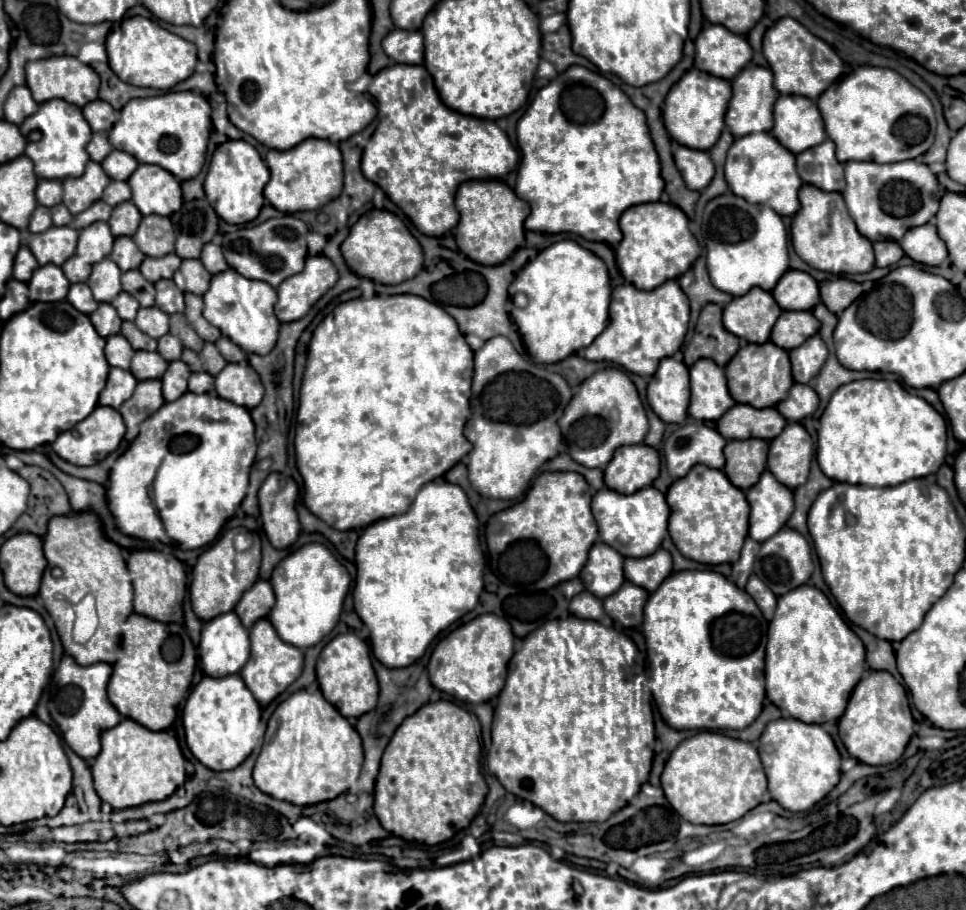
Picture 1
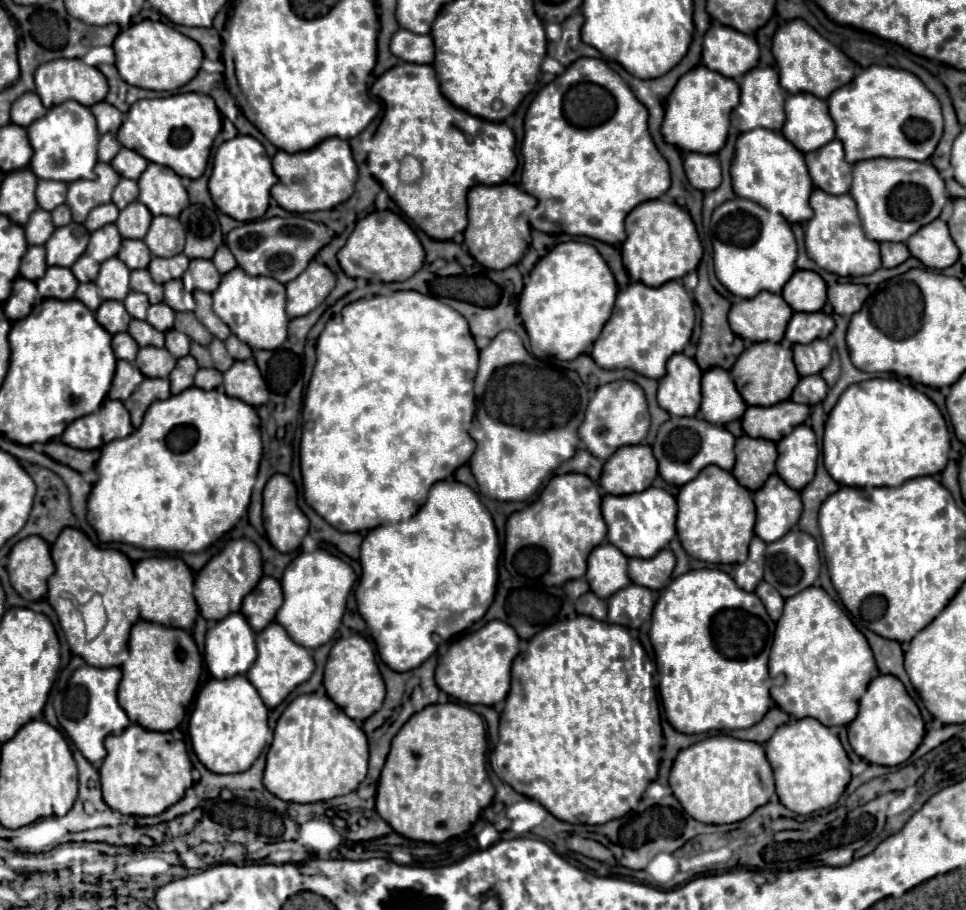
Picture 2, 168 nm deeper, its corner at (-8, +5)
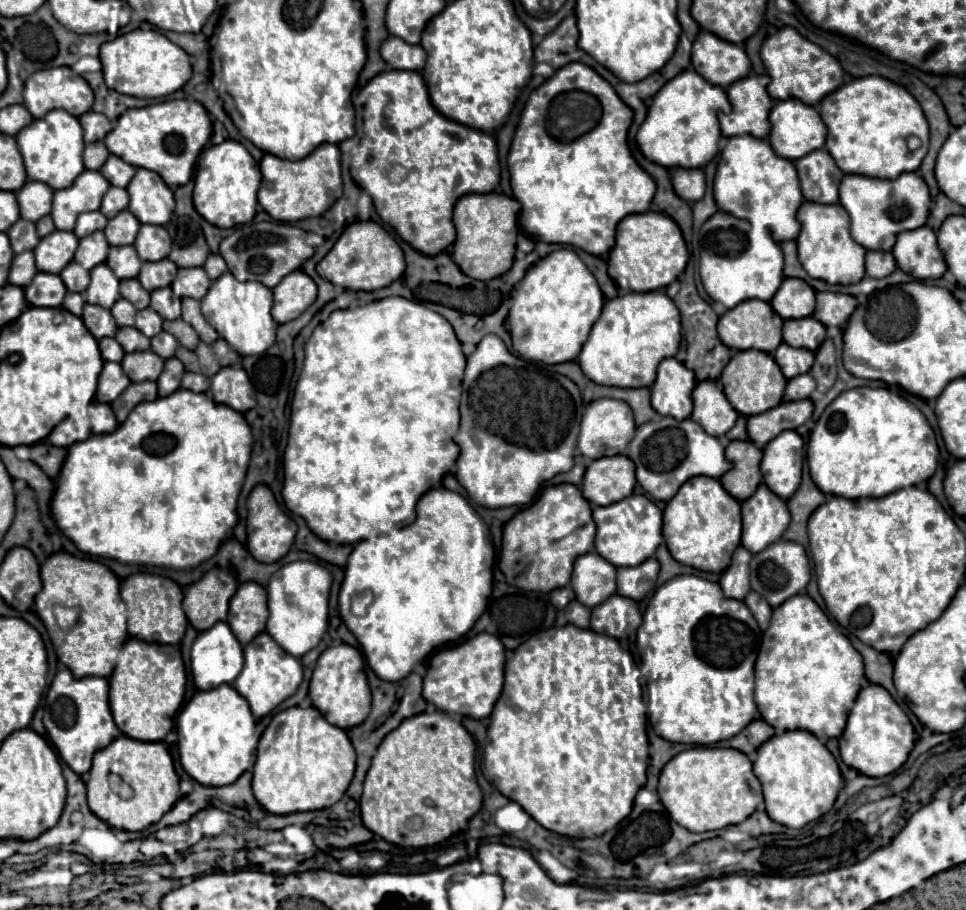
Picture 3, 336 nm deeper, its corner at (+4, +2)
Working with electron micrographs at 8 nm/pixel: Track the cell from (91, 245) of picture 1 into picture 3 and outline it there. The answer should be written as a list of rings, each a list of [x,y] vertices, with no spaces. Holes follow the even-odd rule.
[[[95,231],[95,233],[79,239],[79,249],[75,253],[75,261],[81,263],[85,269],[93,269],[97,263],[105,261],[107,253],[109,253],[109,243],[107,243],[103,231]]]

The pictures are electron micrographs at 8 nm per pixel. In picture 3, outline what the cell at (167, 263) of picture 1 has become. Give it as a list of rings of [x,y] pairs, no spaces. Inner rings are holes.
[[[161,259],[157,263],[143,263],[137,279],[147,291],[153,291],[157,287],[171,285],[175,275],[177,275],[177,265],[171,259]]]

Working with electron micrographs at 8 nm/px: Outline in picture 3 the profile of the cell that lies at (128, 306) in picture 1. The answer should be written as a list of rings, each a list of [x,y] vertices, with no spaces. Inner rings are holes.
[[[117,299],[117,303],[111,307],[111,313],[113,313],[113,317],[115,317],[115,321],[117,321],[119,327],[125,327],[125,325],[131,327],[135,323],[137,309],[135,309],[135,305],[131,301]]]

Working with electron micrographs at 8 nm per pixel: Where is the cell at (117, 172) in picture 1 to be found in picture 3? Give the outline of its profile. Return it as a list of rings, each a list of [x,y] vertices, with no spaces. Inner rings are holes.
[[[109,155],[109,159],[105,161],[105,165],[99,171],[115,187],[127,187],[129,179],[135,175],[135,167],[129,165],[129,163],[125,163],[117,155]]]

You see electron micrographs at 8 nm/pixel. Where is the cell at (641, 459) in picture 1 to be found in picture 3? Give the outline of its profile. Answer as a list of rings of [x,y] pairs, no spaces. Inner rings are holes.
[[[613,455],[601,457],[587,467],[581,491],[593,505],[609,505],[629,497],[635,483],[633,461],[625,455]]]

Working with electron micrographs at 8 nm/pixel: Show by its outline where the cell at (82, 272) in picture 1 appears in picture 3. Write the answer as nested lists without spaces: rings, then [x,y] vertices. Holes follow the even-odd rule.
[[[71,261],[59,275],[61,275],[61,279],[63,279],[63,283],[67,285],[69,291],[83,293],[83,291],[87,289],[87,285],[89,285],[89,271],[83,269],[83,267],[81,267],[79,263],[75,263],[75,261]]]

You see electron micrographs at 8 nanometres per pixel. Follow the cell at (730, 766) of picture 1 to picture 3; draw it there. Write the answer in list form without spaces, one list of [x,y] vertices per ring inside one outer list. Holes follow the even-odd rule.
[[[693,747],[693,749],[681,751],[679,755],[675,755],[661,771],[657,793],[661,797],[661,803],[667,809],[669,817],[693,833],[713,831],[713,829],[741,823],[763,801],[761,783],[753,773],[753,765],[751,765],[749,757],[737,749],[721,749],[721,747]]]

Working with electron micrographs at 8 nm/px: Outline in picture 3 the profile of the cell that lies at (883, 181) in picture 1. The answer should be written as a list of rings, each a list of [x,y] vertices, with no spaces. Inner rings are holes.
[[[915,171],[901,173],[895,179],[845,175],[841,181],[839,203],[851,217],[851,235],[857,243],[873,251],[891,251],[897,233],[925,225],[931,209],[931,195],[927,183]]]

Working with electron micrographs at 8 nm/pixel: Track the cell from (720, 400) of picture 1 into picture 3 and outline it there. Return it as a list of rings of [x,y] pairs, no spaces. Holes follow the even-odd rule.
[[[699,381],[693,389],[693,415],[691,419],[697,421],[705,433],[713,437],[723,437],[739,417],[739,413],[731,407],[721,391],[717,381]]]

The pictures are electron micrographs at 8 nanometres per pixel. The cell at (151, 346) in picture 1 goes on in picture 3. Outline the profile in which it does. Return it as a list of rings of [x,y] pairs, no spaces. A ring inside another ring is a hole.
[[[119,327],[115,339],[121,343],[121,347],[123,347],[127,353],[133,353],[133,351],[147,351],[147,349],[151,349],[151,341],[149,341],[149,337],[141,335],[141,331],[137,331],[135,327]]]

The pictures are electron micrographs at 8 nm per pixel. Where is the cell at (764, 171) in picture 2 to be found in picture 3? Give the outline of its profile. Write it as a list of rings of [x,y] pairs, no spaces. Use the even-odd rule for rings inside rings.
[[[753,135],[729,137],[717,163],[713,191],[721,211],[733,211],[733,215],[741,215],[741,219],[749,219],[749,223],[765,225],[777,241],[795,239],[801,229],[801,223],[797,223],[795,217],[797,207],[803,203],[797,169],[789,159],[775,155],[765,139]]]

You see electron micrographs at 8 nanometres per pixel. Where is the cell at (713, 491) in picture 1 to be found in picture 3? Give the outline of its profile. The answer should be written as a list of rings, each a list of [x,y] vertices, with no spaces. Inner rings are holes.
[[[693,477],[681,485],[677,495],[663,511],[663,537],[673,555],[683,565],[721,573],[731,563],[733,551],[741,541],[741,507],[713,477]]]

